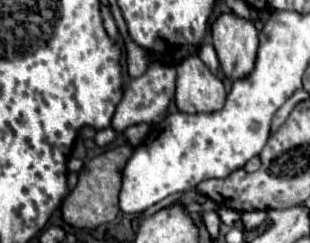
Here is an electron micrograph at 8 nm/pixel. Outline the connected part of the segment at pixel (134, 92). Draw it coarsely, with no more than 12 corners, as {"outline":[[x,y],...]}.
{"outline":[[151,64],[127,84],[111,120],[121,132],[167,118],[175,66]]}

